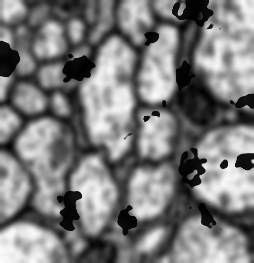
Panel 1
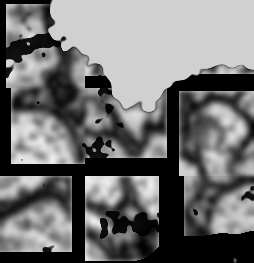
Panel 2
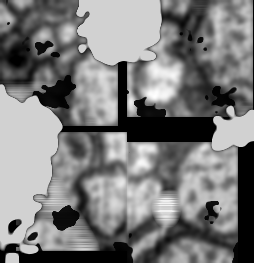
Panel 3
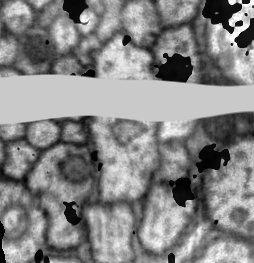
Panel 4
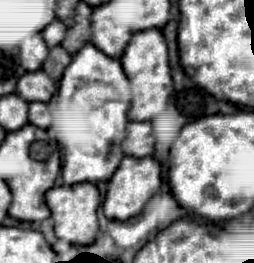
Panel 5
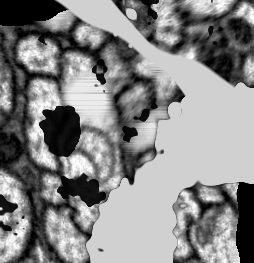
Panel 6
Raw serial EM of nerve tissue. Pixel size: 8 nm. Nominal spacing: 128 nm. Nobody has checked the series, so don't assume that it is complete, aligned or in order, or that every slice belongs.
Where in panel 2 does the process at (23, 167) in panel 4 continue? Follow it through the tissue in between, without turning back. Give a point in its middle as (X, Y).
(252, 102)

